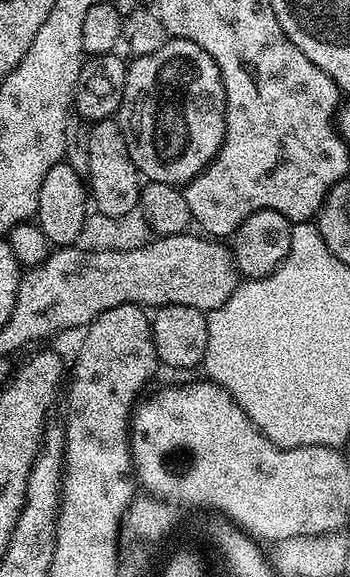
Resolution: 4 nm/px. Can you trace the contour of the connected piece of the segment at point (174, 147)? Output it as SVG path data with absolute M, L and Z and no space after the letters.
M168 39L150 54L133 56L118 120L141 178L187 185L217 157L224 142L224 83L218 63L198 43L179 39Z

